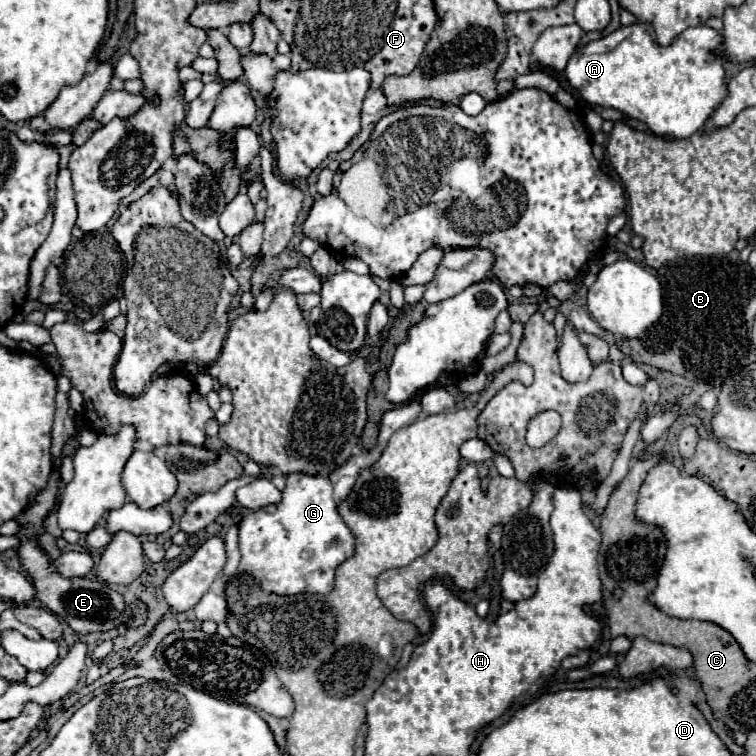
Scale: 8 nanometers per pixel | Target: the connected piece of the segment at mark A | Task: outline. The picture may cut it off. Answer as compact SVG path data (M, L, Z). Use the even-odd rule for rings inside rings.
M632 24L622 26L606 38L594 40L584 48L578 48L578 56L570 58L566 66L566 78L576 90L584 90L584 100L590 104L598 104L602 108L614 108L622 114L642 120L654 134L666 134L674 138L688 138L696 134L704 122L718 110L722 100L728 94L728 78L722 54L718 54L718 46L722 46L724 38L710 26L688 28L680 34L676 42L662 48L656 42L654 30L650 24Z

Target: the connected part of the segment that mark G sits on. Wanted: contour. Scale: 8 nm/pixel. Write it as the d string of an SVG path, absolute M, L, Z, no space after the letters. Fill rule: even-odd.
M290 474L282 502L274 514L264 510L250 512L238 524L240 542L240 566L238 574L252 574L262 590L290 596L302 592L328 594L334 588L336 568L354 554L356 538L338 514L338 504L332 496L332 484L328 478L314 478L304 474ZM302 562L310 562L312 572L304 572Z

